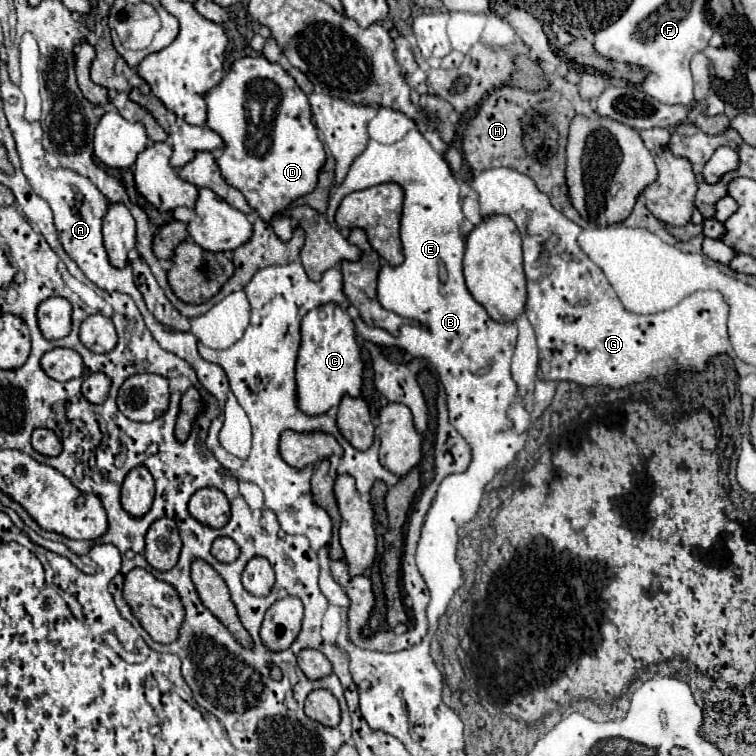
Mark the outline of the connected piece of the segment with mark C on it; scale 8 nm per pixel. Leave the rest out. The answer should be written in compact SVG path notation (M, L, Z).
M324 304L308 312L302 320L302 346L296 364L298 404L302 412L324 414L340 404L344 394L360 396L362 358L356 342L356 328L348 312L336 304Z

